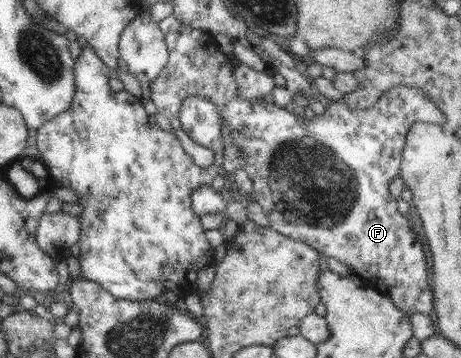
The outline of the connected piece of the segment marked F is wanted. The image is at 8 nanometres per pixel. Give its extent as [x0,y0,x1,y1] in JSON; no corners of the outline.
[152,16,445,317]

